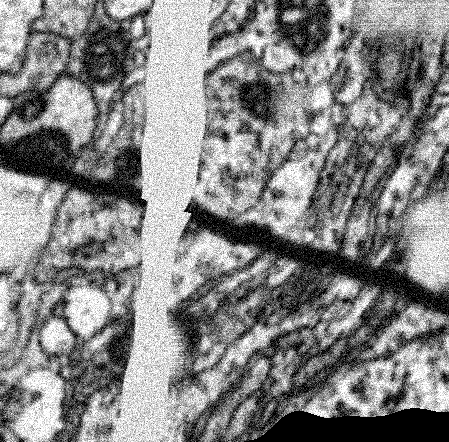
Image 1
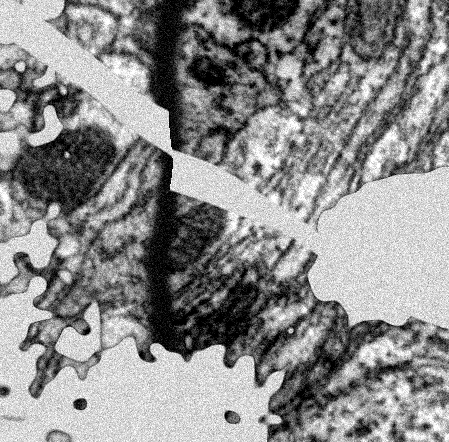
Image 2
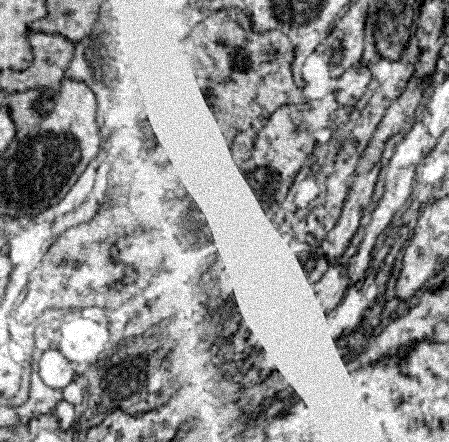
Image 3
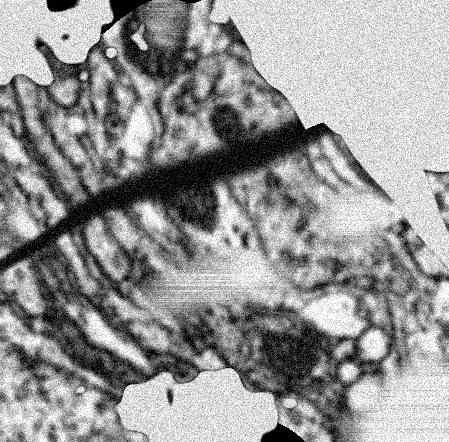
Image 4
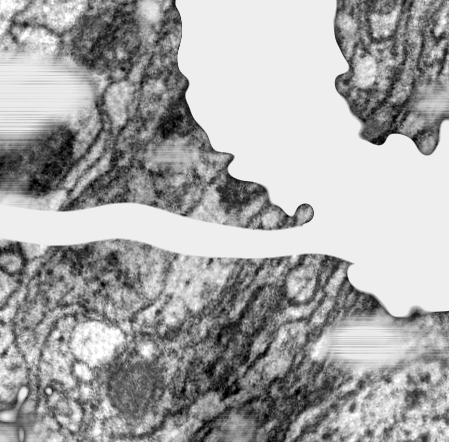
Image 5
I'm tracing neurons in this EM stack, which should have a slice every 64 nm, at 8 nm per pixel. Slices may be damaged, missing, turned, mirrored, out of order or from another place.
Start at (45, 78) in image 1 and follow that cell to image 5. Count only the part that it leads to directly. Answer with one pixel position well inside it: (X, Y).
(40, 48)

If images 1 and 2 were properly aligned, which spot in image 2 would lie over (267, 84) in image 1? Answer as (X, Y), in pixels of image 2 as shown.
(221, 61)

